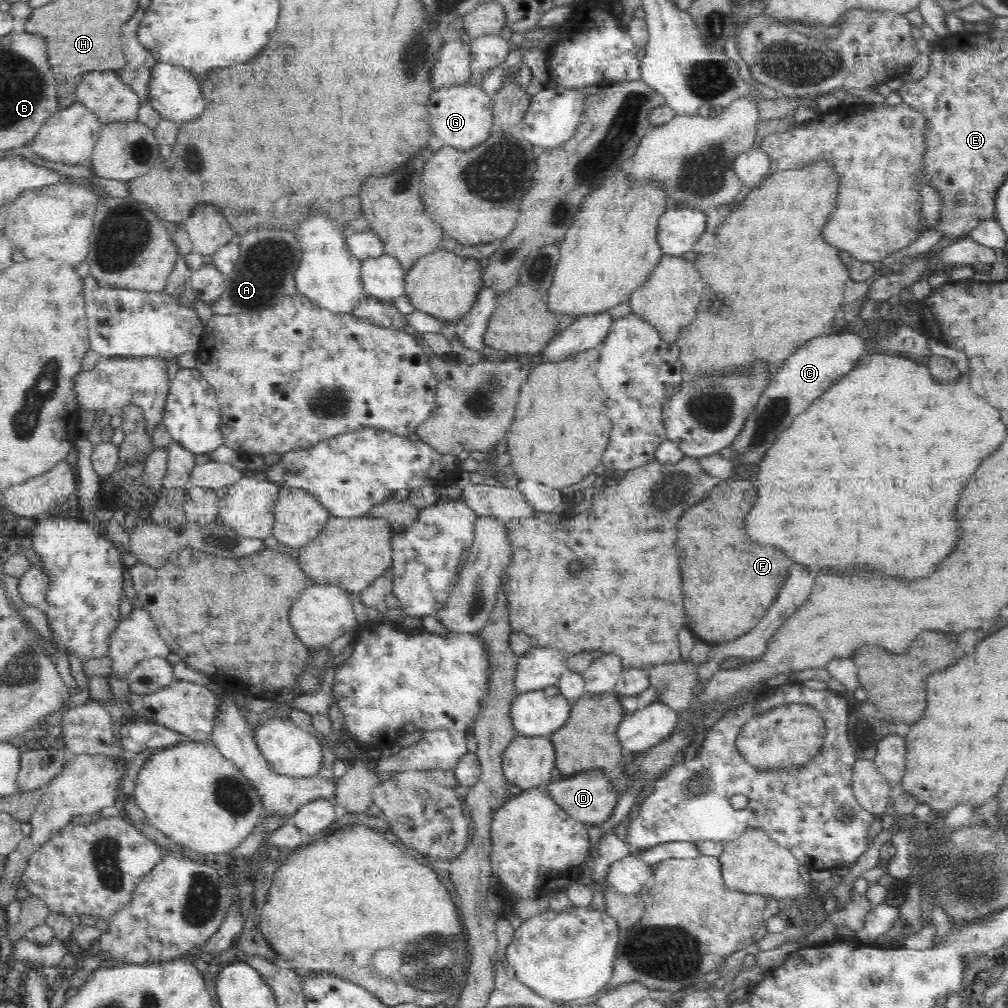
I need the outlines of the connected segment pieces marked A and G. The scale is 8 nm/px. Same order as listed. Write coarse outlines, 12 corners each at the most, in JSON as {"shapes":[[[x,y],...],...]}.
{"shapes":[[[249,230],[213,314],[296,295],[301,250],[284,230]],[[466,82],[433,92],[430,126],[442,144],[490,138],[493,97]]]}

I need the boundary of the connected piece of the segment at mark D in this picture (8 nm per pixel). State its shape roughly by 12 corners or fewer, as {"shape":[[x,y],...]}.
{"shape":[[602,769],[551,782],[546,793],[572,819],[599,825],[620,798]]}

